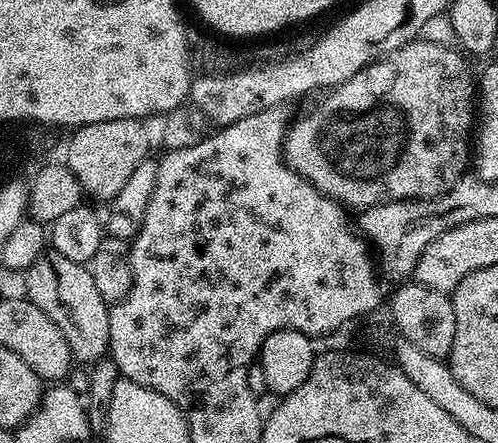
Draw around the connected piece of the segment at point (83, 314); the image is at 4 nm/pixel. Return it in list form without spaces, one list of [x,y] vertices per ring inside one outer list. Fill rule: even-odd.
[[[51,252],[32,263],[32,267],[24,274],[24,280],[25,296],[36,307],[40,307],[40,311],[44,311],[44,315],[48,315],[56,327],[60,327],[60,335],[68,339],[75,362],[89,367],[107,356],[110,348],[108,302],[100,299],[100,291],[96,291],[96,283],[92,283],[92,275],[86,265],[72,263],[72,259],[64,259],[64,255]]]

